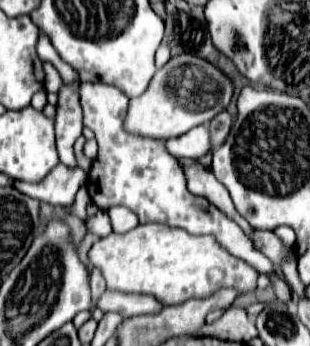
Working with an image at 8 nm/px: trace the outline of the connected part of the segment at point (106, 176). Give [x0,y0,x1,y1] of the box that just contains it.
[80,82,276,274]

